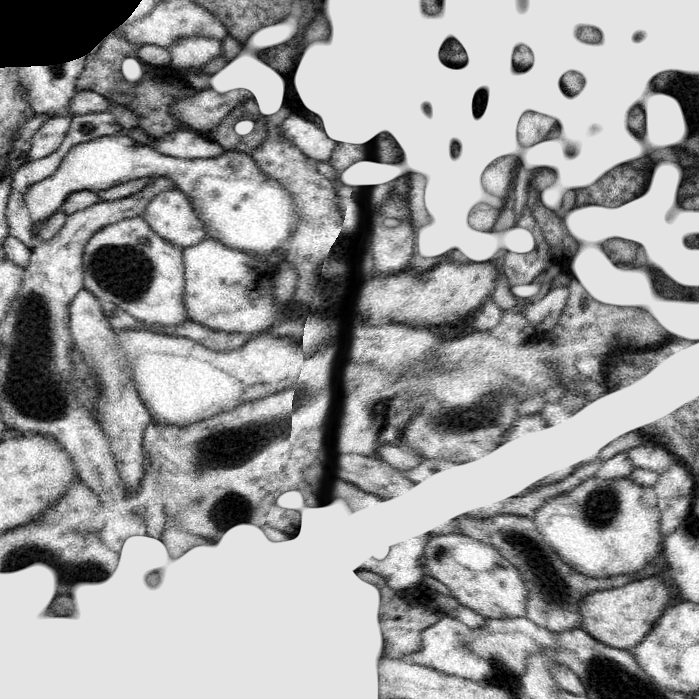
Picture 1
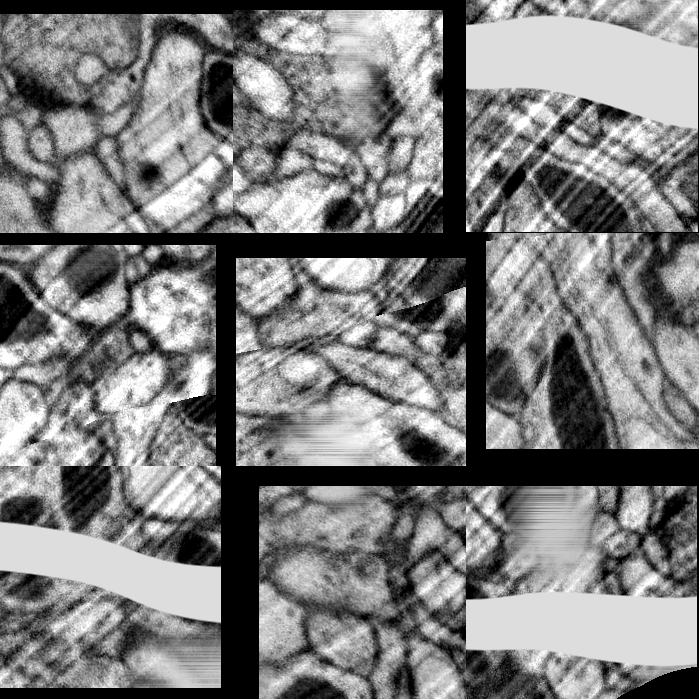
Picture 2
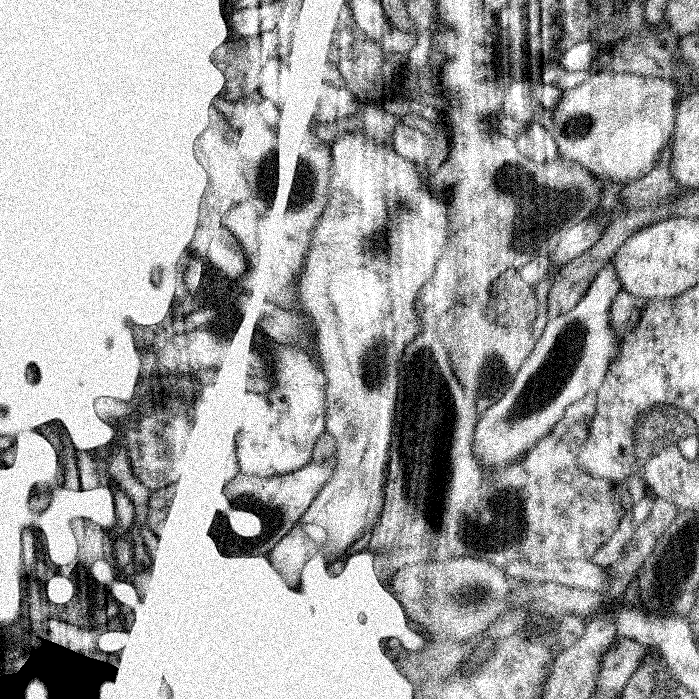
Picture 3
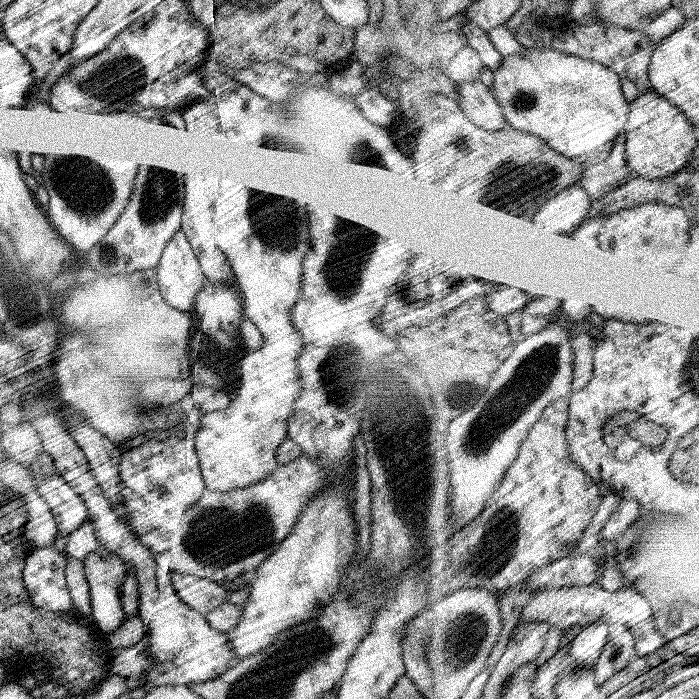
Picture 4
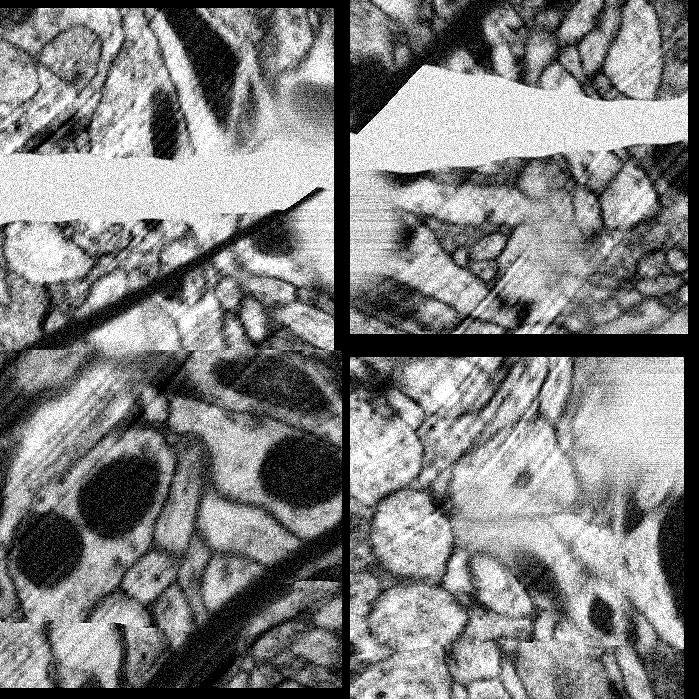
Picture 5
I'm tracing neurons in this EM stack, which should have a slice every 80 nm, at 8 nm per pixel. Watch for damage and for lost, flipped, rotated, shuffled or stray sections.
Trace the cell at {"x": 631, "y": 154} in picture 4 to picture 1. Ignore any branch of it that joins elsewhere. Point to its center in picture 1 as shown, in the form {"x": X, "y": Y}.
{"x": 617, "y": 620}

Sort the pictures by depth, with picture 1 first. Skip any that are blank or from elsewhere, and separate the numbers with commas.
1, 2, 3, 4, 5

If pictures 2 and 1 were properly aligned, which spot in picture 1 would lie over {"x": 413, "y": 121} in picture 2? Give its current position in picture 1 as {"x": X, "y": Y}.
{"x": 599, "y": 347}

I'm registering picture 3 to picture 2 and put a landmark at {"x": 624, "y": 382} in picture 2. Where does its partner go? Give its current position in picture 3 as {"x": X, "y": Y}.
{"x": 366, "y": 418}

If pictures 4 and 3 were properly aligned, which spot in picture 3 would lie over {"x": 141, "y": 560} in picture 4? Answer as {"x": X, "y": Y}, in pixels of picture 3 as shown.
{"x": 130, "y": 502}

